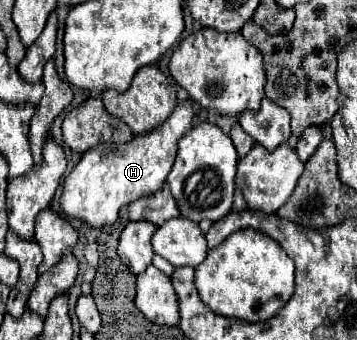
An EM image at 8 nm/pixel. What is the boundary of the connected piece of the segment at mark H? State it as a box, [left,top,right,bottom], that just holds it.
[59,99,193,229]

